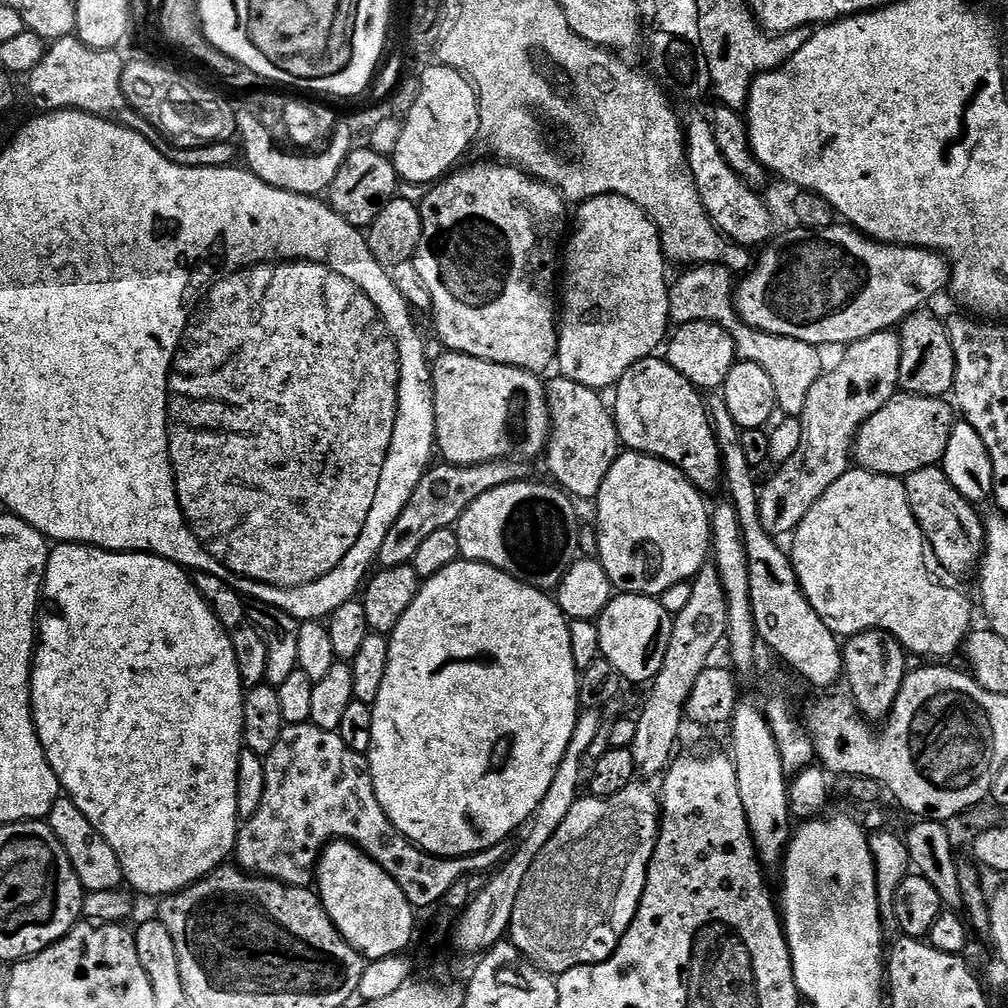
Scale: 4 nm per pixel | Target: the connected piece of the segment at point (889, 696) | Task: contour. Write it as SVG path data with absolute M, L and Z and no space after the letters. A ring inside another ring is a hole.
M860 632L843 641L843 679L848 680L851 699L857 712L869 722L887 721L894 702L902 690L902 682L910 671L904 648L888 632Z

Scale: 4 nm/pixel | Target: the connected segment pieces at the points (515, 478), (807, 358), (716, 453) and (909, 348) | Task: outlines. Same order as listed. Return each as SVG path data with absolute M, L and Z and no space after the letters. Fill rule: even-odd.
M495 460L474 466L458 466L447 462L438 464L425 472L422 482L418 482L418 490L414 490L410 502L406 502L406 510L402 510L402 514L398 514L398 522L390 526L390 534L386 534L378 557L380 568L396 568L411 562L425 538L434 534L434 530L459 525L466 509L478 502L482 494L490 494L499 488L508 488L529 479L529 465L518 460Z
M757 333L756 340L737 341L736 353L740 360L754 362L762 366L770 374L774 384L777 407L785 412L787 417L799 417L804 412L806 397L811 386L824 373L821 352L815 345L785 336L769 336L768 333Z
M653 354L640 360L614 385L616 429L621 445L643 456L670 462L701 493L709 494L722 484L720 447L701 393L667 359Z
M929 310L911 312L899 325L898 335L902 362L900 363L900 388L915 396L947 397L956 387L956 359L952 339L948 337L949 325L943 324Z

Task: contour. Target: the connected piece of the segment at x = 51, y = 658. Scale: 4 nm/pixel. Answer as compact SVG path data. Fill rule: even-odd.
M57 543L57 544L56 544L56 545L55 545L55 547L53 547L53 548L52 548L52 549L51 549L51 551L49 551L49 553L48 553L48 565L47 565L47 566L46 566L46 574L45 574L45 575L44 575L44 591L43 591L43 593L42 593L42 607L41 607L41 609L40 609L40 611L39 611L39 613L38 613L38 643L37 643L37 645L36 645L36 651L35 651L35 653L34 653L34 659L33 659L33 661L32 661L32 721L33 721L33 722L34 722L34 723L35 723L35 724L36 724L36 733L37 733L37 734L38 734L38 738L39 738L39 739L40 739L40 741L41 741L41 742L42 742L42 746L43 746L43 747L44 747L44 753L45 753L45 754L46 754L46 758L47 758L47 759L48 759L48 761L49 761L49 762L50 762L50 766L51 766L51 767L52 767L52 769L53 769L53 770L54 770L54 774L55 774L55 775L56 775L56 776L57 776L57 778L58 778L58 779L59 779L59 780L60 780L60 786L61 786L61 789L63 789L63 791L64 791L64 792L65 792L65 793L66 793L66 796L67 796L67 799L70 799L70 800L72 800L72 801L73 801L73 802L74 802L74 806L78 806L78 810L82 810L82 814L86 814L86 818L90 818L90 822L91 822L91 823L92 823L92 825L93 825L93 826L94 826L94 827L95 827L95 828L96 828L96 829L97 829L97 830L98 830L98 834L102 834L102 838L106 838L106 842L110 842L110 846L111 846L111 847L112 847L112 849L113 849L113 850L114 850L114 854L118 854L118 862L119 862L119 863L120 863L120 868L121 868L121 869L122 869L122 871L124 871L124 880L125 880L125 881L127 881L127 883L129 883L129 882L130 882L130 883L132 883L132 884L133 884L133 886L134 886L134 887L136 887L136 888L137 888L137 890L138 890L138 891L140 891L140 892L145 892L145 894L146 894L146 895L148 895L148 896L156 896L156 897L155 897L155 898L163 898L163 897L165 897L165 896L172 896L172 895L174 895L174 894L175 894L175 893L176 893L176 892L180 892L180 891L182 891L182 889L184 889L184 888L189 888L189 886L191 886L191 885L192 885L192 884L193 884L193 883L194 883L194 882L198 882L198 881L199 881L199 880L200 880L200 879L202 879L202 877L203 877L203 876L208 876L208 875L209 875L209 874L211 874L211 873L212 873L212 871L214 871L214 869L216 869L216 868L219 868L219 867L221 867L221 865L223 865L223 864L224 864L224 863L225 863L225 861L227 861L227 860L224 860L224 859L226 859L226 858L227 858L227 856L228 856L228 859L229 859L229 857L231 857L231 856L232 856L232 855L233 855L233 852L234 852L234 849L235 849L235 847L236 847L236 833L237 833L237 831L238 831L238 762L239 762L239 761L240 761L240 753L241 753L241 751L242 751L242 745L243 745L243 744L244 744L244 743L245 743L245 738L244 738L244 698L245 698L245 695L246 695L246 689L245 689L245 686L244 686L244 684L243 684L243 682L241 682L241 680L240 680L240 675L239 675L239 674L238 674L238 662L237 662L237 661L236 661L236 659L235 659L235 658L234 658L234 646L233 646L233 645L232 645L232 643L231 643L231 642L230 642L230 638L229 638L229 637L228 637L228 635L227 635L227 634L226 634L226 630L225 630L225 629L224 629L224 627L222 627L222 626L221 626L221 624L220 624L220 623L219 623L219 622L218 622L218 618L217 618L217 617L216 617L216 616L215 616L215 614L213 614L213 613L212 613L212 608L211 608L211 607L210 607L210 605L209 605L209 604L208 604L208 603L207 603L207 602L205 602L205 600L204 600L204 599L203 599L203 598L202 598L202 594L201 594L201 593L200 593L200 592L199 592L199 590L198 590L198 589L196 589L196 587L195 587L195 586L194 586L194 585L192 585L192 576L191 576L191 575L189 575L189 573L188 573L188 572L187 572L187 571L185 571L185 569L183 569L183 568L181 568L181 567L180 567L180 565L178 565L178 564L175 564L175 563L174 563L174 562L170 562L170 561L169 561L169 560L163 560L163 559L162 559L162 557L161 557L161 556L153 556L153 555L152 555L152 553L151 553L151 552L110 552L110 551L108 551L108 549L107 549L107 548L93 548L93 547L92 547L92 545L91 545L91 544L61 544L61 543Z

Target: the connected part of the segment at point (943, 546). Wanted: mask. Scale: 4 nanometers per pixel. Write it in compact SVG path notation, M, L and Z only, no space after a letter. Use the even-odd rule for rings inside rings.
M937 466L927 468L926 470L918 470L914 474L910 474L904 480L906 486L906 494L910 502L910 510L914 510L914 518L918 522L918 526L924 532L924 538L927 547L930 549L931 555L944 568L949 568L952 572L968 572L977 567L981 563L984 554L984 526L985 521L980 520L977 505L971 504L966 498L962 498L962 494L958 494L958 490L954 490L954 486L950 482L950 478L946 478L943 467Z

